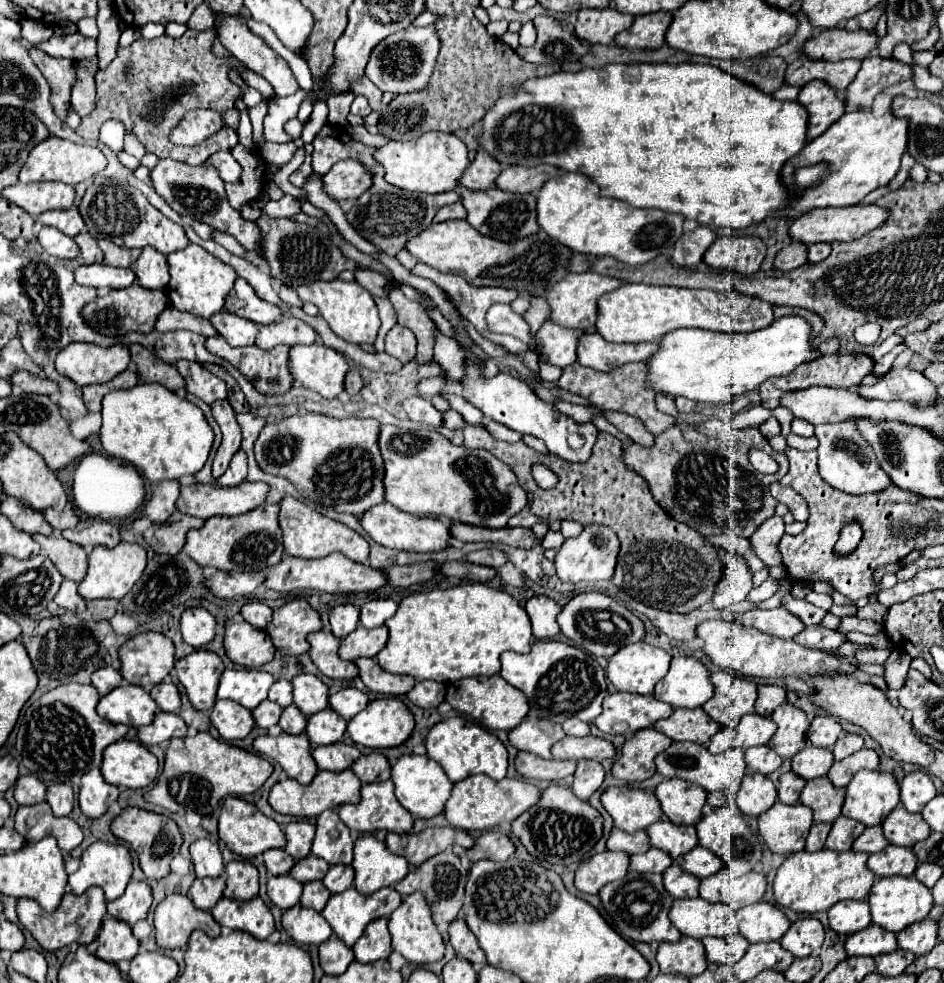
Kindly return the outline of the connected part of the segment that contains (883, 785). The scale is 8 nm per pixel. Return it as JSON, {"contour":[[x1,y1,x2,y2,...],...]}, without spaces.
{"contour":[[860,770,846,786,842,814,866,826,882,824,884,818,900,804,898,780,892,774]]}

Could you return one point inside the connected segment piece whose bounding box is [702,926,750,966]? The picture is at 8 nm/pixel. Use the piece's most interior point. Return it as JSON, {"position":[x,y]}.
{"position":[729,949]}

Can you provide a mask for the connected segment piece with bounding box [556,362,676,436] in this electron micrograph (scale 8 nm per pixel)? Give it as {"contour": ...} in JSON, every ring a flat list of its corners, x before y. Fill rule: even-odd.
{"contour":[[574,362,570,366,564,368,560,380,556,382,560,388,570,390,574,394,580,394,584,398,588,398,592,404,604,408,604,410,618,410,618,412,626,412,632,414,636,418,642,418,644,424,648,426,648,430,658,436,664,430,668,430,670,426,676,424,674,416,668,416,664,412,660,412,654,404,654,390,648,384,648,366,646,362,632,362,632,364,624,364,620,368,616,368,614,372,598,372,594,368,582,366,580,362]]}

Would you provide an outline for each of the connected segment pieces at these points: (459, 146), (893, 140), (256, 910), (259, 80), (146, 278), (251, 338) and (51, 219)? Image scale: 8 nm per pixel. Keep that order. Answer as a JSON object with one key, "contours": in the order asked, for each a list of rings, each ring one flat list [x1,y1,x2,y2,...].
{"contours":[[[428,132,408,142,390,140,388,144,376,150,376,160,384,166,386,170,384,178,388,184,404,190,428,192,428,194,438,194,458,188,460,178,470,166,466,144,456,134,448,134,448,132]],[[864,110,846,112,824,134,810,140,802,154,792,158,792,162,788,162,784,168,784,178,790,178,796,166,810,166,816,162,828,162,832,166,826,178,822,178,814,188,804,190,802,198,792,202,792,206,780,216,798,216,812,208,858,204,872,190,886,186,896,176,900,160,908,148,908,124,908,118,898,118,892,114,892,110,888,110,884,116,874,116,872,112]],[[258,896,248,902,220,898,220,902,212,910,212,916,220,926,250,932,258,940,266,940,274,932,272,912]],[[246,70,242,73,242,79,248,86,258,90,264,99,267,99,269,96,271,97,274,95,272,86,262,76,250,70]],[[146,246,140,258,134,264,134,272,138,276,140,286,144,288,166,288,170,282,168,276,168,260,164,254,156,252,152,246]],[[230,312,214,314,210,320,216,326,216,330,220,332,220,336,226,338,230,346,242,348,242,346,252,346,256,342,256,334,258,334,256,322,238,318,236,314,230,314]],[[72,206,68,210,48,210,48,212,40,214,36,220,42,224,58,228,60,232,64,232,66,236,72,236,72,238,78,236,86,226,76,206]]]}

